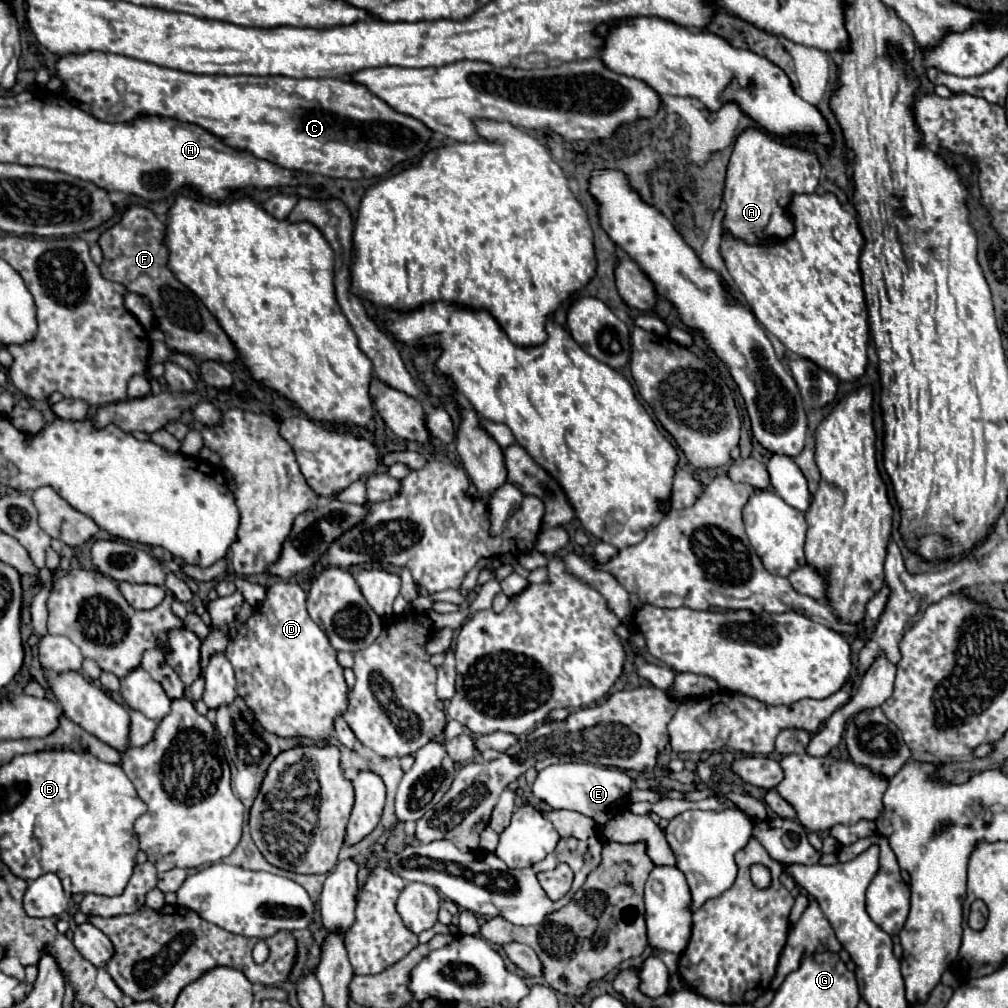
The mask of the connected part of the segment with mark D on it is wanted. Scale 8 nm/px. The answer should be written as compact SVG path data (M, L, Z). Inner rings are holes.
M272 584L266 592L266 600L244 624L236 628L236 634L224 654L234 666L238 694L244 698L248 708L252 708L256 720L278 736L308 736L314 740L322 740L330 736L334 718L348 706L348 686L344 684L344 670L336 662L336 650L330 646L320 626L308 616L306 592L298 584Z

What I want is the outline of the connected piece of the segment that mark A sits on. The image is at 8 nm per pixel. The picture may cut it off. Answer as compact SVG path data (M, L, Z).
M746 128L734 142L724 182L724 220L722 226L736 238L756 244L764 238L786 238L792 224L786 206L792 194L812 194L818 186L822 164L818 156L800 146L782 144L762 128Z

